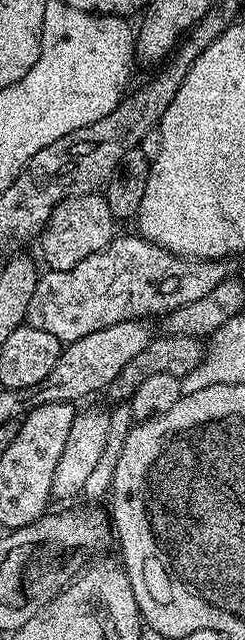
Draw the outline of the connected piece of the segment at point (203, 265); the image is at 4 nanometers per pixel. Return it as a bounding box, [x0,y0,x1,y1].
[26,234,229,345]

